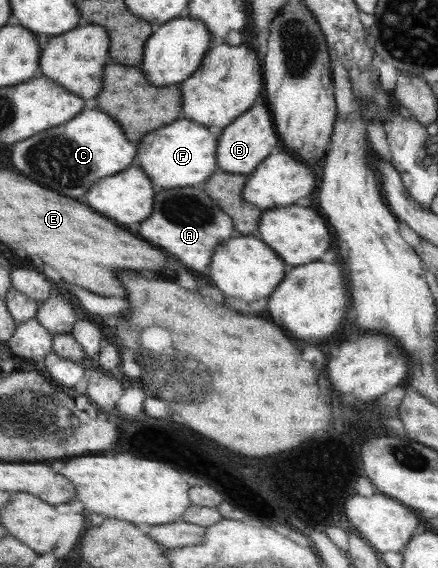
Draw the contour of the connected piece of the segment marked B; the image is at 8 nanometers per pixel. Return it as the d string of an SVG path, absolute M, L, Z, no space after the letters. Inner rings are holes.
M257 106L241 114L235 122L219 131L217 146L217 165L223 172L237 175L251 175L280 144L280 134L276 128L272 112L265 106Z

